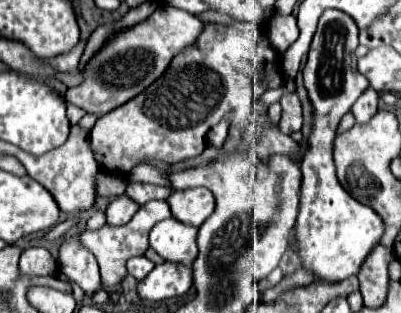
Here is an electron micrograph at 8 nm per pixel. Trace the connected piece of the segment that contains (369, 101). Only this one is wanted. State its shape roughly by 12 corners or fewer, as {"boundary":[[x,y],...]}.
{"boundary":[[375,89],[363,93],[351,107],[355,123],[369,123],[377,113]]}

